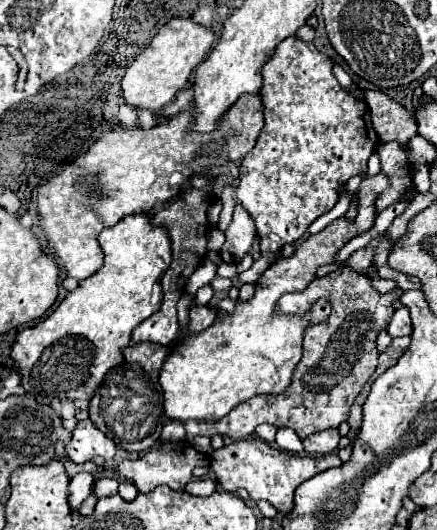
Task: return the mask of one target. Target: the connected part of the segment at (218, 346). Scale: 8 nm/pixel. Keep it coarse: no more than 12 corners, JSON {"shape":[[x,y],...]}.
{"shape":[[385,173],[343,217],[277,259],[249,301],[167,355],[173,421],[217,421],[289,387],[303,331],[329,317],[273,315],[375,223]]}

